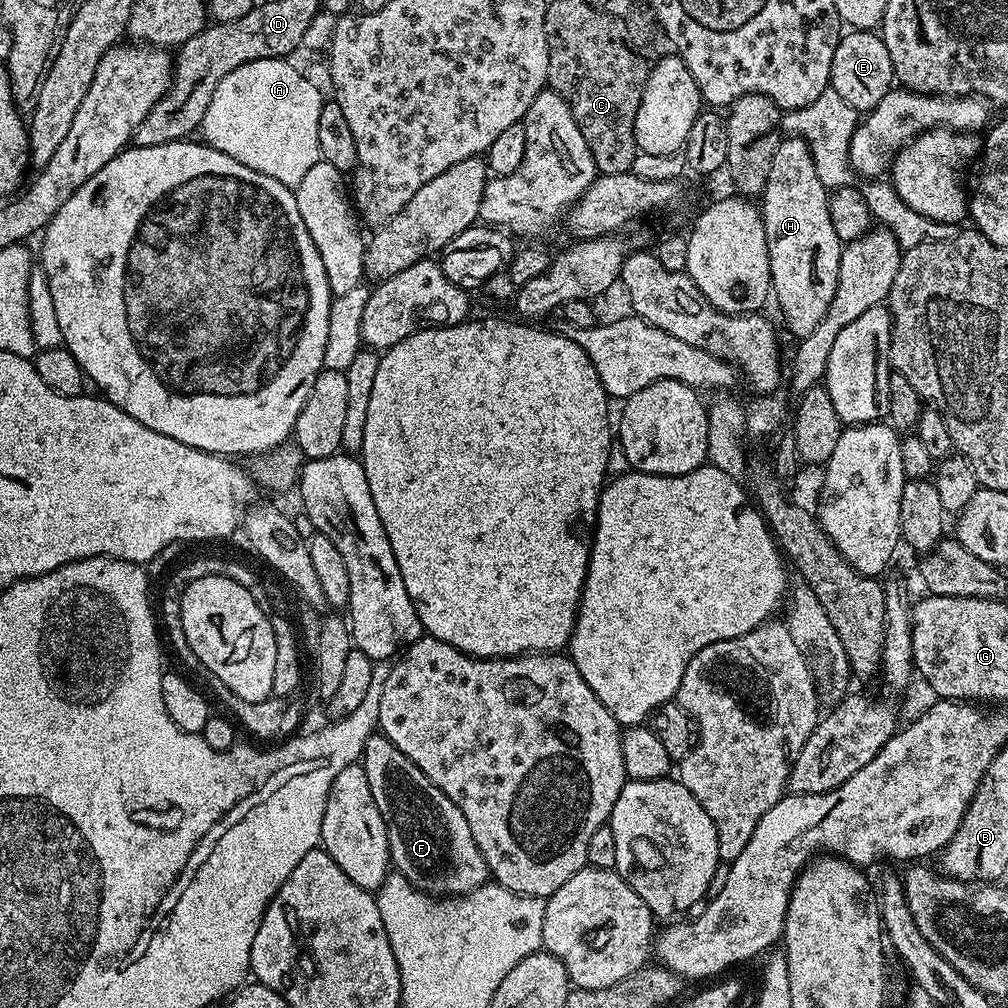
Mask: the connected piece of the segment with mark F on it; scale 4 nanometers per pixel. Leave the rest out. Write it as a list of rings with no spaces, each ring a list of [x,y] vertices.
[[[374,734],[364,744],[362,763],[366,770],[366,779],[370,781],[370,794],[374,794],[374,802],[378,805],[378,814],[382,814],[382,822],[386,822],[388,835],[388,851],[390,864],[399,875],[406,878],[420,892],[437,898],[464,896],[489,883],[490,873],[486,866],[486,858],[482,858],[482,850],[478,850],[478,842],[474,842],[474,834],[470,834],[470,826],[466,817],[390,738],[383,734]]]

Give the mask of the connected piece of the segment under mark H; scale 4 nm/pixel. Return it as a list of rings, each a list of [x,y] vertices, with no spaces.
[[[789,136],[781,139],[760,197],[760,209],[770,258],[772,294],[796,338],[810,334],[826,318],[826,310],[834,302],[834,290],[838,290],[842,241],[831,221],[829,197],[829,189],[818,178],[805,141]]]

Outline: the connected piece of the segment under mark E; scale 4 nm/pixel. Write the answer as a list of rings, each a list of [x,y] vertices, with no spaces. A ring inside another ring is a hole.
[[[848,30],[841,35],[830,66],[830,86],[859,114],[871,112],[894,87],[890,50],[886,50],[883,36],[872,30]]]

